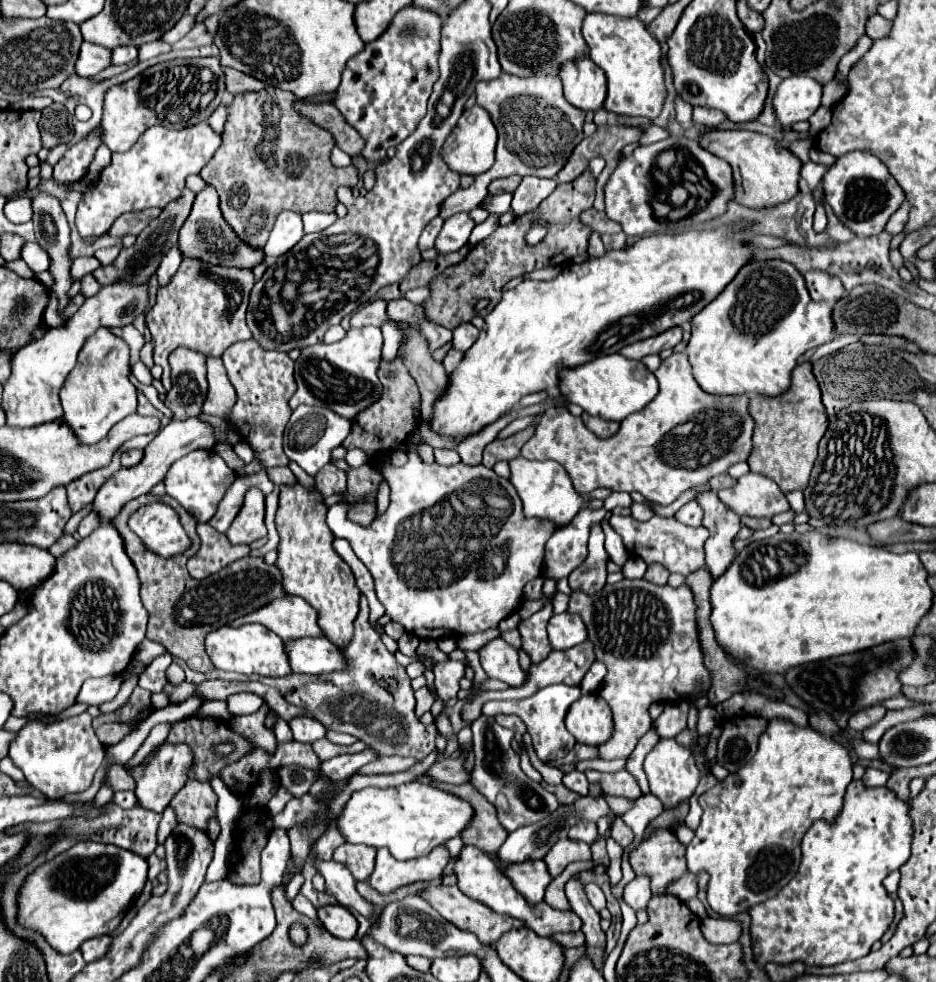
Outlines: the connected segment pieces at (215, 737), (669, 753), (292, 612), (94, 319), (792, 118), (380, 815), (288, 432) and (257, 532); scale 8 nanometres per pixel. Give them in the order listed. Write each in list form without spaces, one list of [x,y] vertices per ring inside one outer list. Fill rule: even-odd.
[[[184,718],[180,722],[176,722],[168,734],[166,740],[172,740],[172,742],[186,742],[186,744],[192,744],[192,750],[194,750],[194,756],[196,756],[196,768],[190,772],[190,778],[196,778],[196,780],[202,780],[202,782],[208,782],[210,776],[218,774],[220,768],[224,768],[224,764],[230,764],[232,760],[238,760],[240,756],[244,756],[244,752],[248,752],[250,748],[250,742],[246,742],[242,736],[234,734],[224,720],[218,720],[218,718],[212,718],[212,720],[200,720],[200,718]],[[220,744],[232,744],[234,746],[234,752],[228,754],[228,756],[220,756],[216,752],[216,748]]]
[[[660,738],[658,740],[658,744],[644,758],[644,772],[650,782],[650,792],[654,796],[658,796],[666,808],[676,806],[682,800],[688,800],[692,796],[692,792],[696,790],[698,780],[702,776],[700,770],[696,768],[690,748],[676,742],[676,738]]]
[[[284,596],[284,600],[274,600],[274,604],[268,604],[264,608],[260,608],[260,612],[252,612],[244,618],[237,618],[231,622],[232,627],[238,627],[246,622],[258,622],[262,626],[266,626],[268,630],[272,630],[274,634],[278,634],[284,642],[290,640],[300,640],[300,638],[308,638],[308,636],[324,636],[322,628],[318,626],[318,612],[304,600],[298,596]]]
[[[118,280],[114,284],[108,284],[100,288],[98,294],[92,298],[86,298],[86,302],[78,308],[78,312],[66,322],[62,328],[50,328],[40,340],[28,344],[22,348],[14,360],[12,360],[12,374],[8,382],[4,384],[2,394],[2,408],[6,412],[6,426],[12,428],[34,428],[40,424],[48,424],[62,418],[60,398],[58,392],[64,384],[64,378],[76,364],[76,356],[84,344],[84,340],[90,336],[90,332],[96,332],[96,328],[116,328],[132,324],[136,316],[144,314],[150,302],[148,296],[148,282],[136,284],[132,280]]]
[[[790,76],[780,82],[774,96],[774,108],[782,126],[808,120],[822,100],[822,86],[810,76]]]
[[[408,782],[396,788],[366,788],[352,792],[336,818],[336,828],[348,844],[388,848],[398,860],[426,856],[434,846],[458,836],[472,818],[472,806],[428,784]]]
[[[298,406],[284,428],[284,454],[292,458],[300,468],[304,468],[310,476],[314,476],[324,464],[330,462],[330,452],[344,442],[350,426],[350,420],[344,420],[342,416],[336,416],[332,410],[326,410],[322,406]]]
[[[256,488],[248,490],[242,510],[238,512],[230,530],[226,532],[232,544],[252,544],[254,540],[260,540],[266,536],[262,506],[264,506],[264,494]]]

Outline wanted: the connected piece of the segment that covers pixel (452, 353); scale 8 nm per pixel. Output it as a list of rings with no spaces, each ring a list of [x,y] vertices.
[[[450,348],[448,354],[442,360],[442,366],[446,368],[446,372],[452,372],[452,368],[456,368],[456,364],[462,360],[462,356],[464,356],[464,352],[460,352],[456,348]]]

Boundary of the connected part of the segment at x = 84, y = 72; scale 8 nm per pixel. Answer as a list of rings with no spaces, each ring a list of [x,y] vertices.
[[[84,42],[80,48],[80,56],[76,60],[76,74],[78,76],[94,76],[98,72],[102,72],[110,60],[110,50],[108,48],[100,48],[96,44],[88,44]]]

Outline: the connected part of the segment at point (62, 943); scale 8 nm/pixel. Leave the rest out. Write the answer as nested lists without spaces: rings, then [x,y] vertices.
[[[84,840],[28,876],[18,896],[18,918],[24,926],[44,934],[54,950],[70,954],[78,950],[84,940],[114,932],[122,922],[124,910],[140,896],[146,882],[148,862],[144,856],[116,848],[114,844]]]

